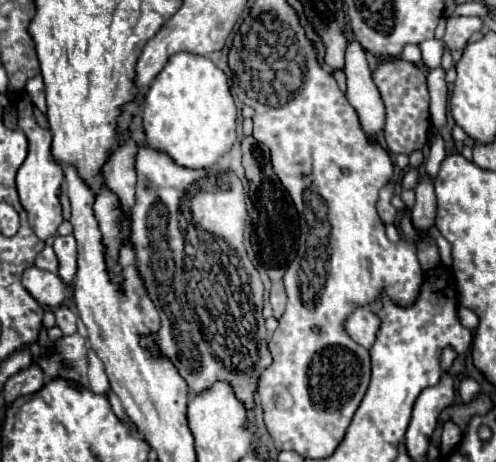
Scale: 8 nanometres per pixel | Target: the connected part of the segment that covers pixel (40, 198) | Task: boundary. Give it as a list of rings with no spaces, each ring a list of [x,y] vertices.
[[[27,101],[19,103],[19,127],[27,135],[29,155],[23,161],[23,165],[19,167],[19,171],[17,171],[17,191],[19,191],[21,205],[23,205],[23,209],[29,215],[29,223],[33,227],[35,235],[39,239],[47,241],[49,237],[57,235],[57,227],[63,223],[61,203],[59,203],[63,169],[51,157],[51,133],[35,123],[35,119],[33,119],[33,105],[27,103]]]

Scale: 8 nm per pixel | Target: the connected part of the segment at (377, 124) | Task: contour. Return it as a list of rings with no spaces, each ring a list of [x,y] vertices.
[[[351,41],[345,53],[347,75],[347,101],[359,115],[361,129],[369,139],[377,141],[385,125],[385,107],[371,79],[371,71],[365,59],[365,51],[357,41]]]

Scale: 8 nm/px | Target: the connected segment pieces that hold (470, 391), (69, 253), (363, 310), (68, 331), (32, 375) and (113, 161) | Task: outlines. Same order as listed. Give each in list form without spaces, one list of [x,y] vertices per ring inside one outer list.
[[[463,377],[463,379],[459,381],[459,385],[457,385],[457,393],[459,393],[459,397],[461,397],[463,403],[469,403],[469,401],[479,393],[479,385],[477,385],[477,381],[471,379],[471,377]]]
[[[57,235],[55,241],[53,241],[53,249],[55,249],[55,255],[59,259],[59,277],[69,285],[71,279],[75,277],[75,271],[77,271],[77,243],[75,243],[75,237],[73,235],[69,235],[69,237]]]
[[[359,307],[355,309],[355,313],[347,319],[345,323],[345,331],[351,335],[351,339],[359,345],[363,345],[365,349],[371,349],[371,345],[375,343],[377,331],[379,331],[379,317],[369,309],[369,307]]]
[[[61,305],[61,307],[57,307],[53,313],[55,313],[55,317],[57,317],[57,325],[59,325],[59,329],[63,331],[63,335],[73,335],[73,333],[77,333],[77,315],[75,315],[71,309],[67,309],[65,305]]]
[[[31,363],[27,369],[21,369],[19,373],[11,375],[7,379],[7,383],[3,385],[3,397],[7,403],[13,403],[17,397],[21,395],[29,395],[35,393],[43,387],[43,371],[37,363]]]
[[[127,139],[125,143],[119,145],[119,149],[111,155],[111,159],[103,167],[107,185],[119,197],[123,207],[131,207],[135,203],[137,173],[135,173],[133,159],[135,159],[137,149],[139,147],[131,139]]]

